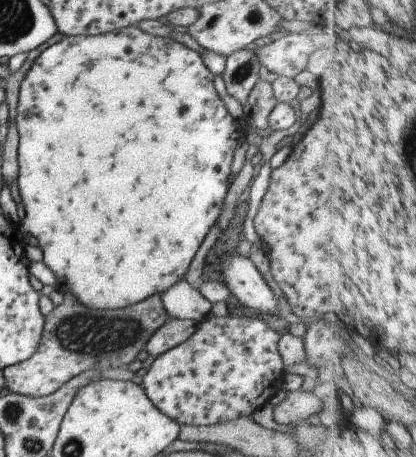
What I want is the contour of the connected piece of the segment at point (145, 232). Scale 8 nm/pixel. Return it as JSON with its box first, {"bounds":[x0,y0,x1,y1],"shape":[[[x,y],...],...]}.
{"bounds":[16,26,244,309],"shape":[[[135,26],[125,27],[125,29],[119,29],[117,31],[111,31],[109,33],[99,33],[99,35],[79,35],[79,36],[65,36],[60,41],[57,41],[51,46],[43,49],[29,65],[27,73],[23,77],[21,83],[19,83],[19,89],[17,89],[18,99],[16,106],[16,132],[18,137],[17,144],[17,191],[21,203],[23,204],[23,215],[19,225],[22,232],[29,233],[37,239],[37,247],[41,251],[41,263],[45,267],[49,267],[57,279],[58,289],[63,289],[61,292],[63,295],[65,293],[71,293],[73,297],[77,297],[77,301],[83,301],[81,305],[83,307],[95,307],[95,309],[119,309],[119,307],[125,307],[129,303],[137,303],[137,301],[145,301],[147,295],[161,295],[165,289],[169,289],[173,283],[181,281],[184,279],[185,272],[187,271],[195,251],[201,245],[207,231],[211,229],[211,225],[217,221],[218,216],[222,208],[222,203],[228,188],[230,174],[231,173],[231,159],[233,159],[233,151],[239,147],[240,143],[244,141],[244,134],[242,131],[242,126],[239,121],[234,120],[231,115],[223,106],[223,102],[215,92],[213,88],[213,74],[203,67],[203,61],[201,57],[194,50],[183,46],[183,44],[176,42],[173,39],[167,37],[155,36],[153,33],[147,33],[141,31]]]}

